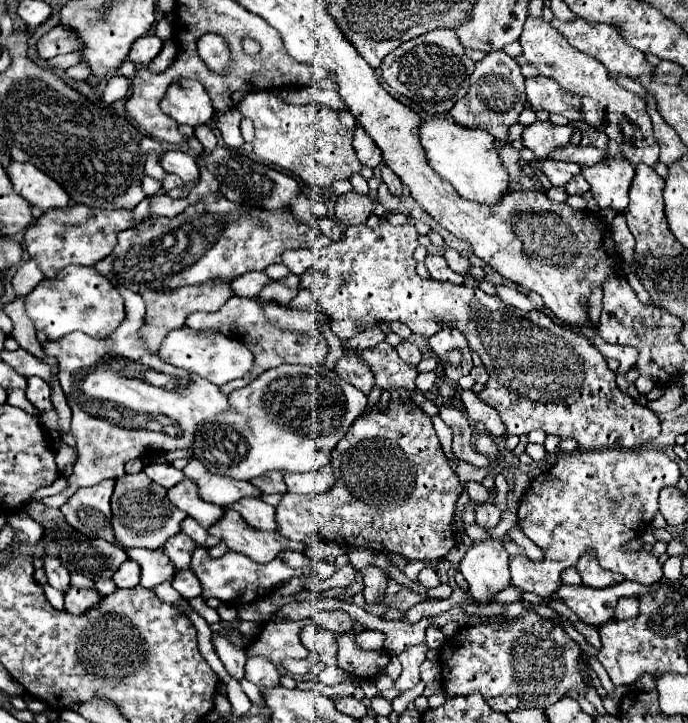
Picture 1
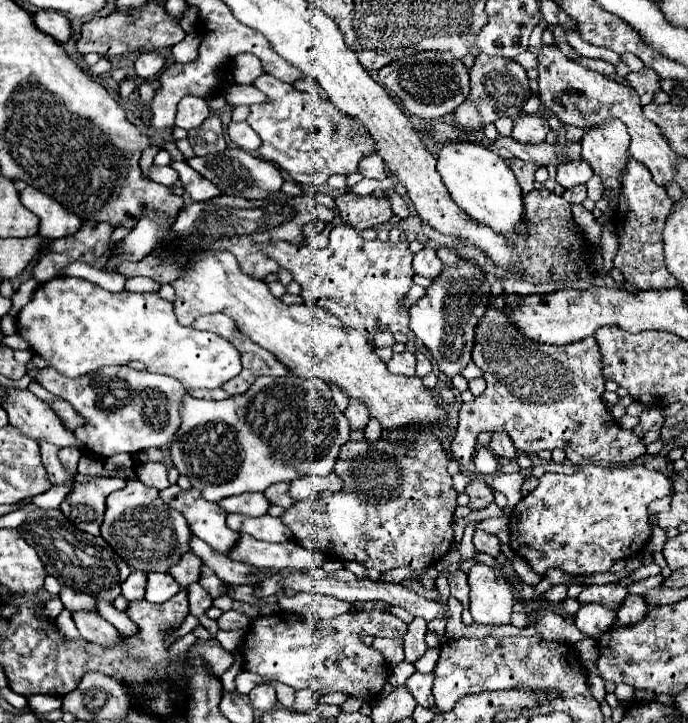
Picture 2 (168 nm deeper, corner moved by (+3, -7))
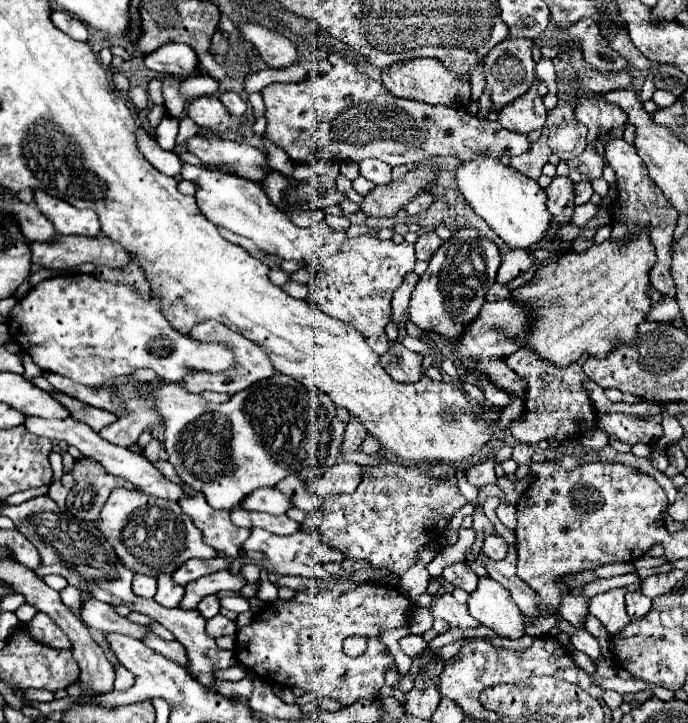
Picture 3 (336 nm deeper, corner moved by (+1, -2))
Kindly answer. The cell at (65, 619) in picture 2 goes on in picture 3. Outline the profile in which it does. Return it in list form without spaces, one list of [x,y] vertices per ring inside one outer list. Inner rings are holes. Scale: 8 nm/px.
[[[113,661],[113,667],[115,667],[115,671],[117,671],[115,689],[125,691],[125,689],[133,687],[133,683],[135,683],[135,675],[133,675],[129,669],[123,669],[123,665],[121,665],[121,663],[117,663],[117,661]]]

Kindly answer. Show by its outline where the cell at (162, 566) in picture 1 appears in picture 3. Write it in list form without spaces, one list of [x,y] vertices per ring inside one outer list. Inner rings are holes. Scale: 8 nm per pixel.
[[[171,575],[157,577],[157,593],[153,597],[163,607],[177,607],[179,599],[183,599],[183,587],[173,581]]]

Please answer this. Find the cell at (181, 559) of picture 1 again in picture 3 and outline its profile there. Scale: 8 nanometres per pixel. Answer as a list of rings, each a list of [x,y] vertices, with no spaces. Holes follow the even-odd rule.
[[[189,559],[187,563],[183,563],[179,567],[179,571],[173,573],[173,579],[179,585],[187,585],[189,581],[195,581],[195,579],[209,575],[209,573],[215,573],[215,571],[223,571],[227,567],[229,567],[229,563],[225,559],[211,559],[211,561],[209,559],[205,559],[205,561]]]

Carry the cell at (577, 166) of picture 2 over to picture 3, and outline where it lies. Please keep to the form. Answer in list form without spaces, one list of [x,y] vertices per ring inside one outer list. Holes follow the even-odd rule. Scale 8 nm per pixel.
[[[587,147],[581,155],[573,157],[567,161],[569,167],[569,177],[573,181],[593,181],[597,177],[601,177],[603,173],[603,161],[597,155],[595,147]]]

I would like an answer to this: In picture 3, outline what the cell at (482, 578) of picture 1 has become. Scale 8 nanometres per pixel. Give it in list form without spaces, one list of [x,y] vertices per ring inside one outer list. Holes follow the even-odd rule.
[[[489,575],[479,577],[477,591],[469,595],[469,613],[485,627],[497,631],[503,637],[517,639],[523,635],[523,615],[515,605],[509,589],[491,579]]]

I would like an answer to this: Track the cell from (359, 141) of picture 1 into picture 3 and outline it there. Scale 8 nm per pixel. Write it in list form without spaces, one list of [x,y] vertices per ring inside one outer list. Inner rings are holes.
[[[365,159],[363,163],[359,163],[361,167],[361,175],[369,181],[373,181],[375,185],[383,185],[383,183],[391,183],[391,167],[379,159]]]

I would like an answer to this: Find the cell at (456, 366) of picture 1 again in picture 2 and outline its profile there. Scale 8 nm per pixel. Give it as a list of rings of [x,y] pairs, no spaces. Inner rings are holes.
[[[457,260],[455,266],[445,266],[441,276],[431,282],[423,298],[409,308],[409,328],[425,344],[431,356],[437,360],[439,370],[447,376],[459,374],[471,362],[471,350],[475,340],[475,326],[487,310],[491,296],[491,284],[485,272],[471,260]]]

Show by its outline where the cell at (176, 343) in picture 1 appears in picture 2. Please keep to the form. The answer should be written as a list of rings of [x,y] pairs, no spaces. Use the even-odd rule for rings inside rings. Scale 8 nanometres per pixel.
[[[57,276],[41,284],[29,304],[17,314],[17,334],[31,346],[31,350],[45,358],[51,368],[69,378],[91,374],[103,366],[121,366],[129,364],[131,360],[139,360],[149,372],[171,376],[179,380],[187,390],[195,390],[219,388],[241,372],[241,356],[233,348],[233,344],[229,344],[229,340],[213,332],[201,332],[181,326],[175,318],[173,304],[161,298],[157,292],[109,292],[81,278]]]

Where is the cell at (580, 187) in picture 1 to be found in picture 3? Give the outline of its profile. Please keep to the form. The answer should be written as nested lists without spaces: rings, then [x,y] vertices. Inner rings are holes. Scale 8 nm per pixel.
[[[589,181],[575,183],[575,205],[587,203],[591,195],[593,195],[593,189],[591,189],[591,183],[589,183]]]

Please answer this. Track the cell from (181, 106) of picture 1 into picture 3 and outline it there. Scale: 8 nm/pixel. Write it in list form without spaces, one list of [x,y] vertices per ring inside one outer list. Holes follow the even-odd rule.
[[[199,97],[199,99],[193,99],[187,107],[187,115],[201,127],[211,127],[211,129],[217,129],[221,133],[229,131],[229,129],[235,129],[239,125],[243,125],[245,121],[245,115],[241,117],[231,117],[227,115],[223,103],[217,99],[217,97]]]

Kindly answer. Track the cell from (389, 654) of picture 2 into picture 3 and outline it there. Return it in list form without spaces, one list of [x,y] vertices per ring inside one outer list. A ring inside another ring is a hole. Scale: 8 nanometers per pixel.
[[[407,635],[407,637],[399,639],[399,645],[405,651],[405,655],[409,655],[409,657],[415,657],[427,649],[427,643],[423,641],[421,635]]]

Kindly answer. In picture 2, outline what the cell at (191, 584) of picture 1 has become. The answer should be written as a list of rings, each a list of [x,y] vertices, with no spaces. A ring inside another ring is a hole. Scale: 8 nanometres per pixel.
[[[191,584],[187,588],[189,592],[189,608],[191,608],[191,614],[199,620],[201,626],[205,626],[211,634],[217,634],[217,622],[207,618],[207,610],[213,606],[213,598],[207,594],[207,590],[203,590],[199,584]]]

